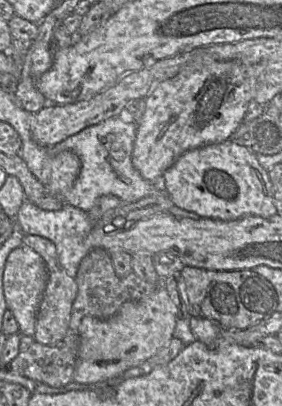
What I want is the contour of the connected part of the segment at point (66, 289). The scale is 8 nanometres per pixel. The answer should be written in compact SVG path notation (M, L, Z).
M25 235L23 245L31 248L43 258L48 271L48 280L37 312L33 338L42 345L53 345L67 334L78 286L75 279L60 264L56 246L52 241L37 235Z

